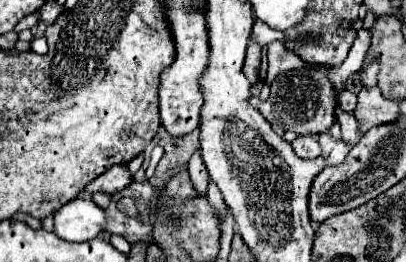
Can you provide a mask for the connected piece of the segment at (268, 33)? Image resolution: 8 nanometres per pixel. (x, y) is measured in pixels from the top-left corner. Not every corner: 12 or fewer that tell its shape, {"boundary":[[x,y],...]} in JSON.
{"boundary":[[255,21],[251,39],[259,45],[285,41],[277,33],[263,21]]}

